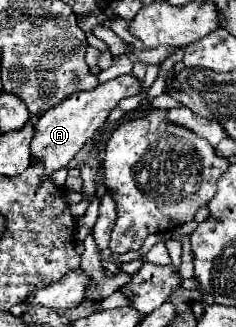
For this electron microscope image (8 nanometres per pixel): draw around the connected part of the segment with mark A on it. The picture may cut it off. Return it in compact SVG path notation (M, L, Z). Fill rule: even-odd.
M121 75L113 81L101 83L93 91L79 91L77 95L71 95L61 105L45 111L35 123L33 123L33 141L31 141L31 155L33 165L41 163L45 167L45 175L51 175L53 171L67 167L67 163L75 157L75 153L93 139L95 131L105 123L107 115L115 109L115 105L131 95L141 93L141 83L133 75Z

